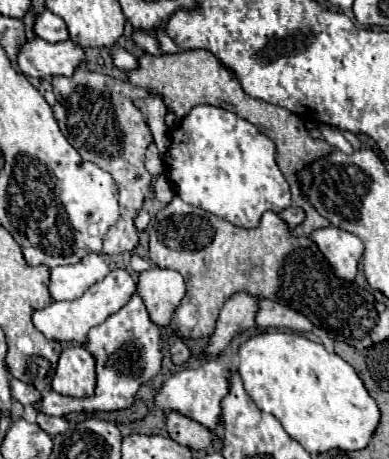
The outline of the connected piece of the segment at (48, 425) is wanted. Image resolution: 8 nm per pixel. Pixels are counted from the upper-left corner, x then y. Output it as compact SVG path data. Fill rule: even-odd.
M37 413L37 425L51 437L55 437L59 433L65 433L65 429L69 427L65 417L45 417L43 413Z

